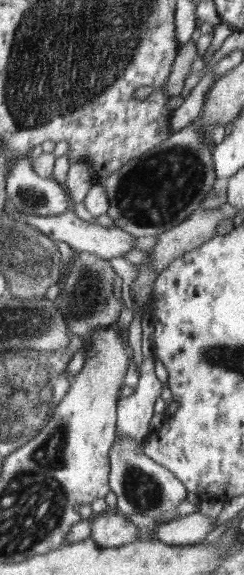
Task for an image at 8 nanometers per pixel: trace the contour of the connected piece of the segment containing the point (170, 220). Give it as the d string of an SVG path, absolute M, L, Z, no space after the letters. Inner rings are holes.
M194 123L169 135L167 140L163 140L153 149L127 162L123 168L111 173L111 176L98 180L105 186L105 192L109 196L107 214L113 218L115 227L121 228L136 238L147 236L157 238L163 232L185 221L193 211L202 208L205 197L213 189L217 178L213 170L213 148L212 141L203 138L203 134L199 132L199 124Z

